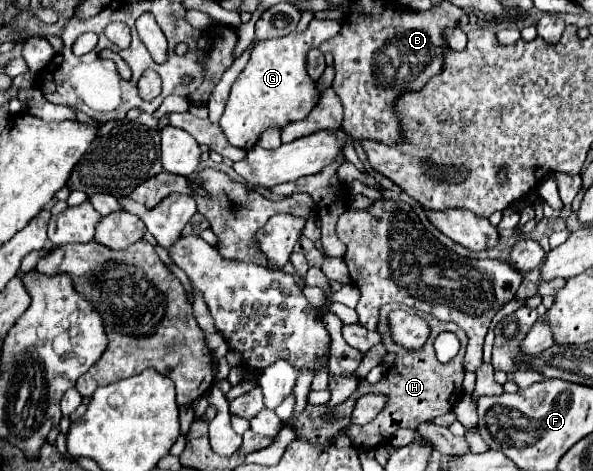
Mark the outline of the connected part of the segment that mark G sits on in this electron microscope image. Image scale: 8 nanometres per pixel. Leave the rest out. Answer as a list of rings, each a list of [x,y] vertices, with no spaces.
[[[313,18],[307,30],[301,34],[255,42],[247,66],[241,70],[241,74],[231,86],[231,94],[219,122],[229,144],[241,150],[249,150],[259,142],[265,130],[285,128],[289,122],[297,122],[311,114],[313,106],[319,102],[321,92],[317,88],[317,82],[307,72],[307,52],[337,36],[339,30],[341,22],[337,20]]]

